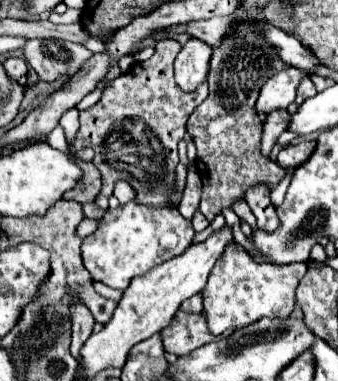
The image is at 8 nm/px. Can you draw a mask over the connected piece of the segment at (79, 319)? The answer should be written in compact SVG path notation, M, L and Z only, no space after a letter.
M76 300L70 302L70 310L72 310L72 346L70 346L70 352L78 360L78 364L82 364L80 348L92 334L94 318L92 318L90 310L86 306L82 306L80 302L76 302Z

